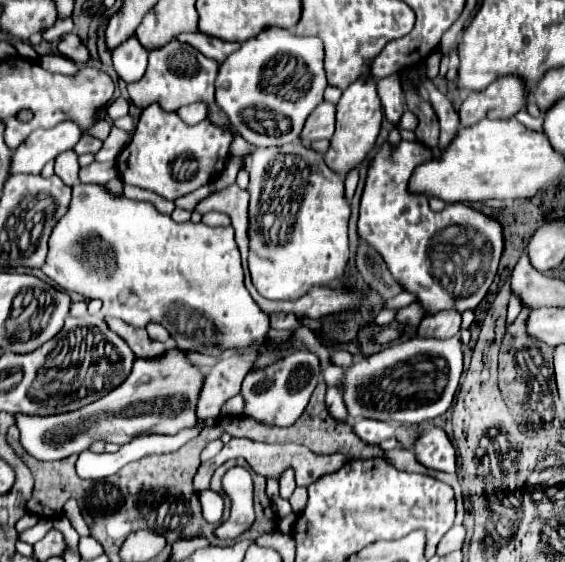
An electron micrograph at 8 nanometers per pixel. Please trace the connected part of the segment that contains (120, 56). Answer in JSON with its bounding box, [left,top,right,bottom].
[113,38,147,84]

